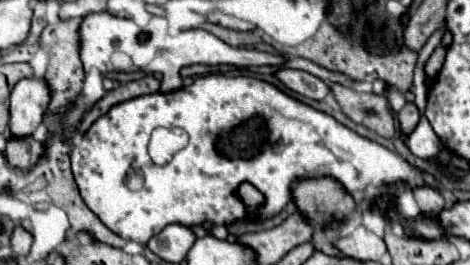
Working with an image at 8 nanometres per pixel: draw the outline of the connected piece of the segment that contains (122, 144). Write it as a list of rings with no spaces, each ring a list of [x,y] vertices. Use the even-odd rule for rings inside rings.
[[[202,75],[192,85],[182,87],[174,93],[140,95],[130,101],[114,105],[106,115],[102,115],[98,121],[92,123],[92,127],[82,135],[82,139],[78,139],[78,149],[76,149],[76,139],[72,141],[70,159],[72,159],[72,173],[74,173],[74,179],[78,183],[84,203],[100,217],[100,221],[108,229],[112,229],[114,233],[118,233],[124,239],[132,239],[142,245],[146,245],[150,237],[160,233],[170,223],[180,223],[180,225],[192,227],[192,225],[202,225],[206,219],[216,225],[228,225],[236,219],[244,219],[246,209],[244,209],[242,201],[234,195],[236,187],[242,181],[250,181],[266,197],[266,203],[260,209],[260,219],[268,219],[268,217],[280,213],[290,203],[288,187],[296,177],[332,175],[338,181],[342,181],[342,185],[348,189],[348,193],[362,191],[370,183],[372,185],[390,185],[396,181],[406,181],[408,185],[438,187],[434,177],[414,169],[400,155],[392,153],[390,149],[386,149],[370,139],[356,135],[354,131],[340,125],[334,117],[288,97],[274,85],[264,83],[260,79],[252,79],[252,77],[226,77],[226,75]],[[184,89],[250,89],[250,119],[246,117],[244,103],[240,107],[238,105],[234,107],[234,103],[230,103],[230,105],[206,103],[206,99],[204,99],[204,103],[190,103],[188,117],[186,117]],[[224,111],[230,111],[228,121],[222,117]],[[156,127],[182,127],[190,135],[188,145],[184,149],[180,149],[172,157],[172,161],[166,163],[164,167],[154,165],[152,159],[148,157],[148,137],[150,137],[152,129],[156,129]],[[80,161],[84,163],[84,167],[78,165]]]

